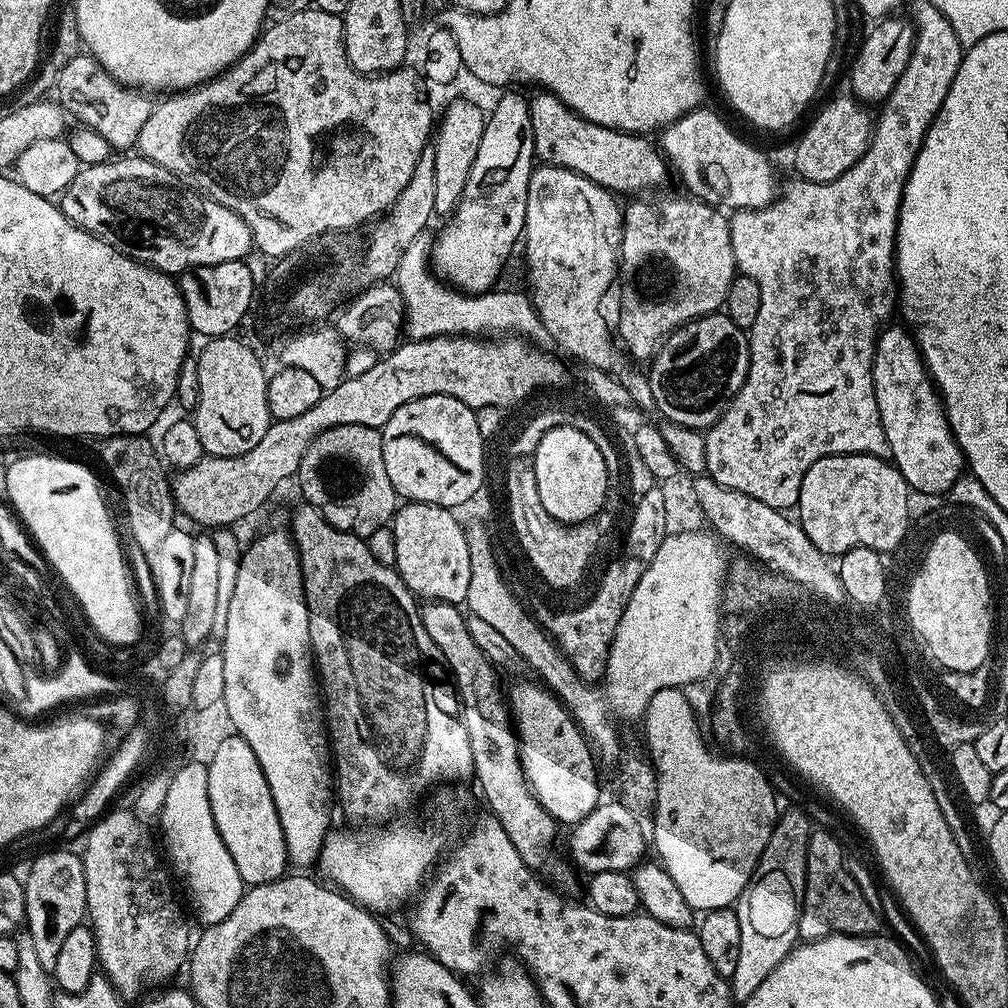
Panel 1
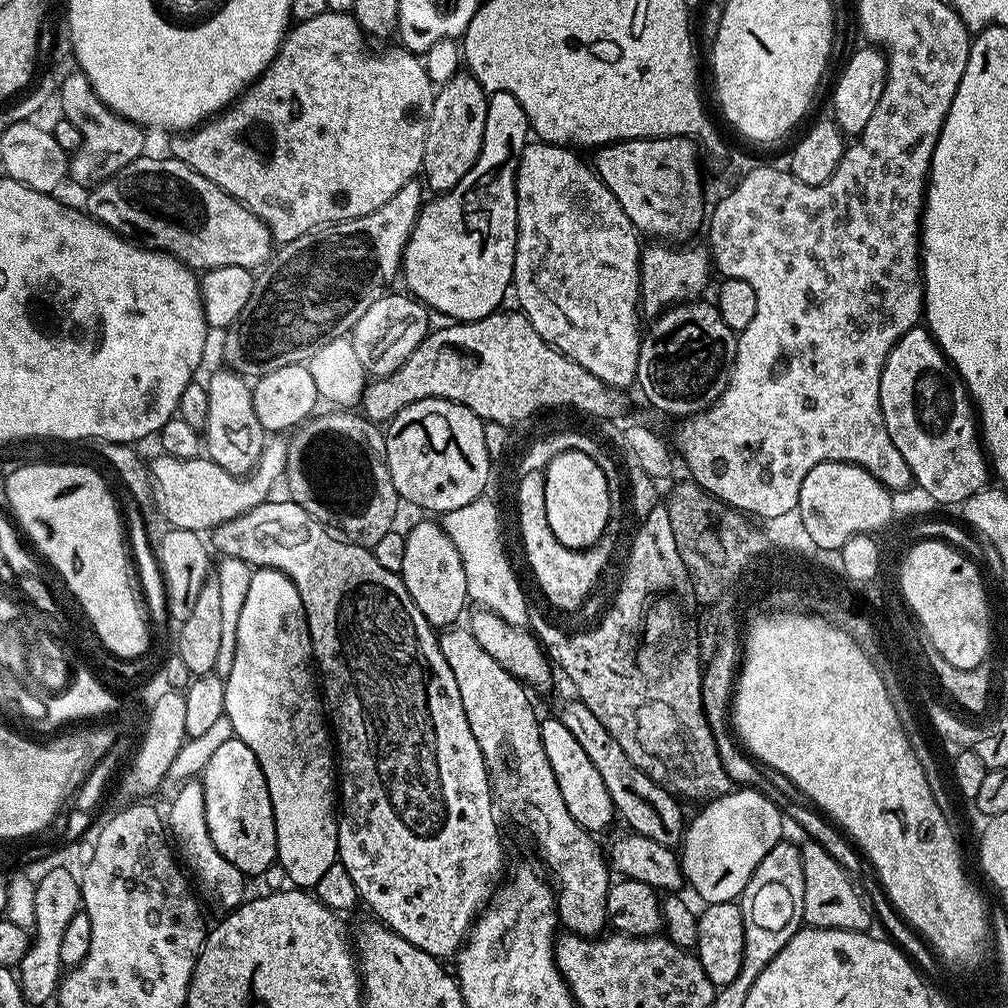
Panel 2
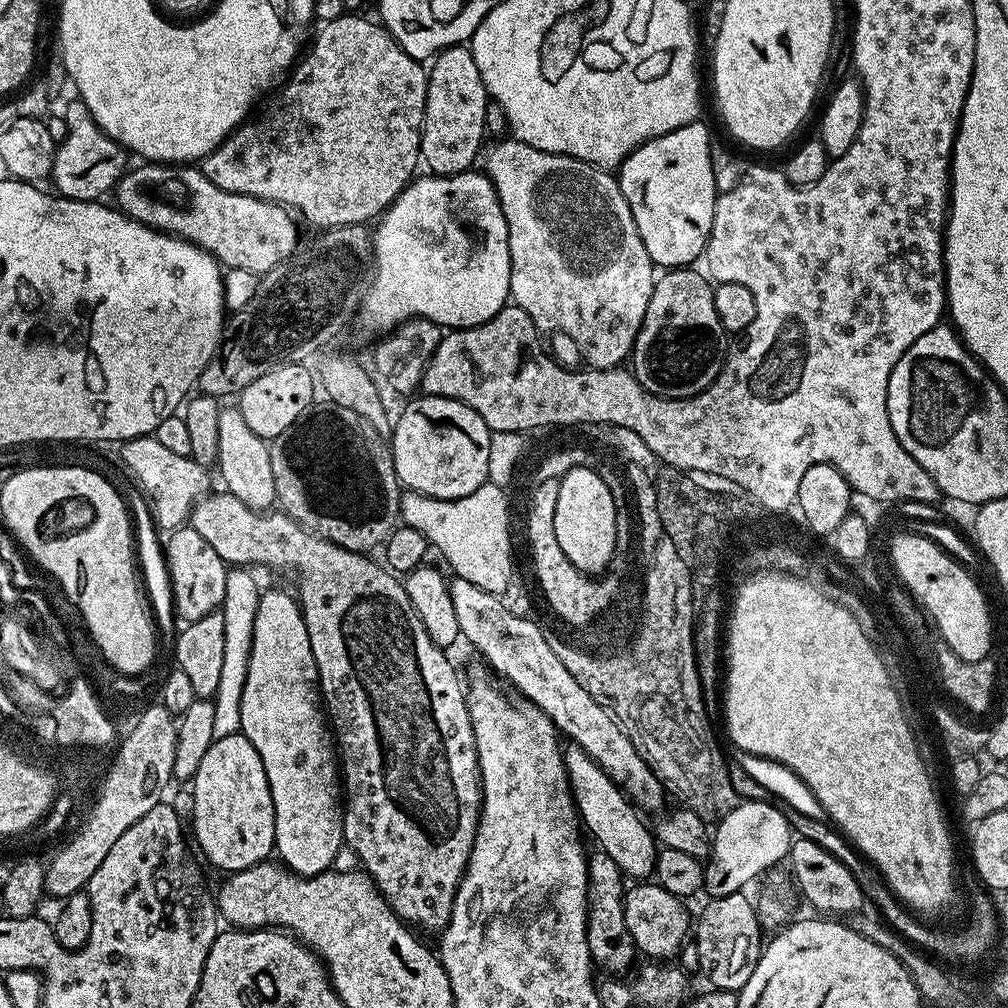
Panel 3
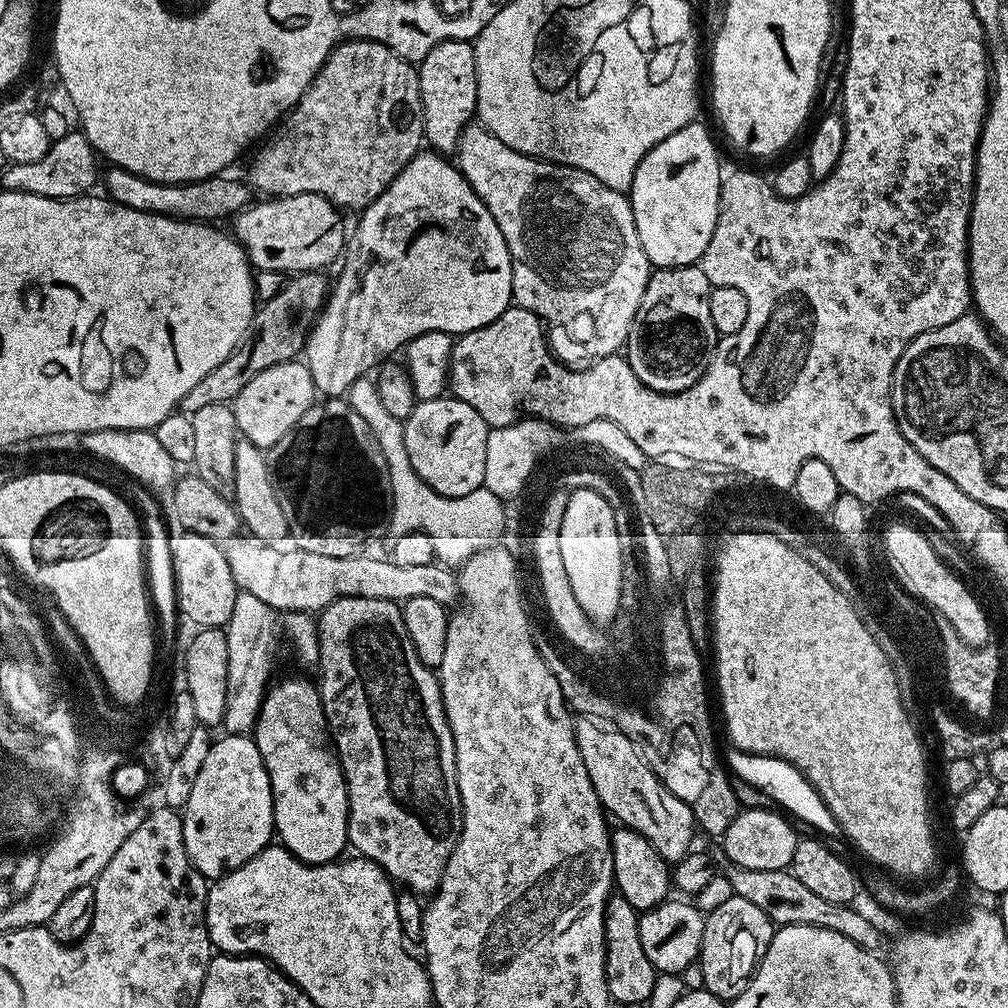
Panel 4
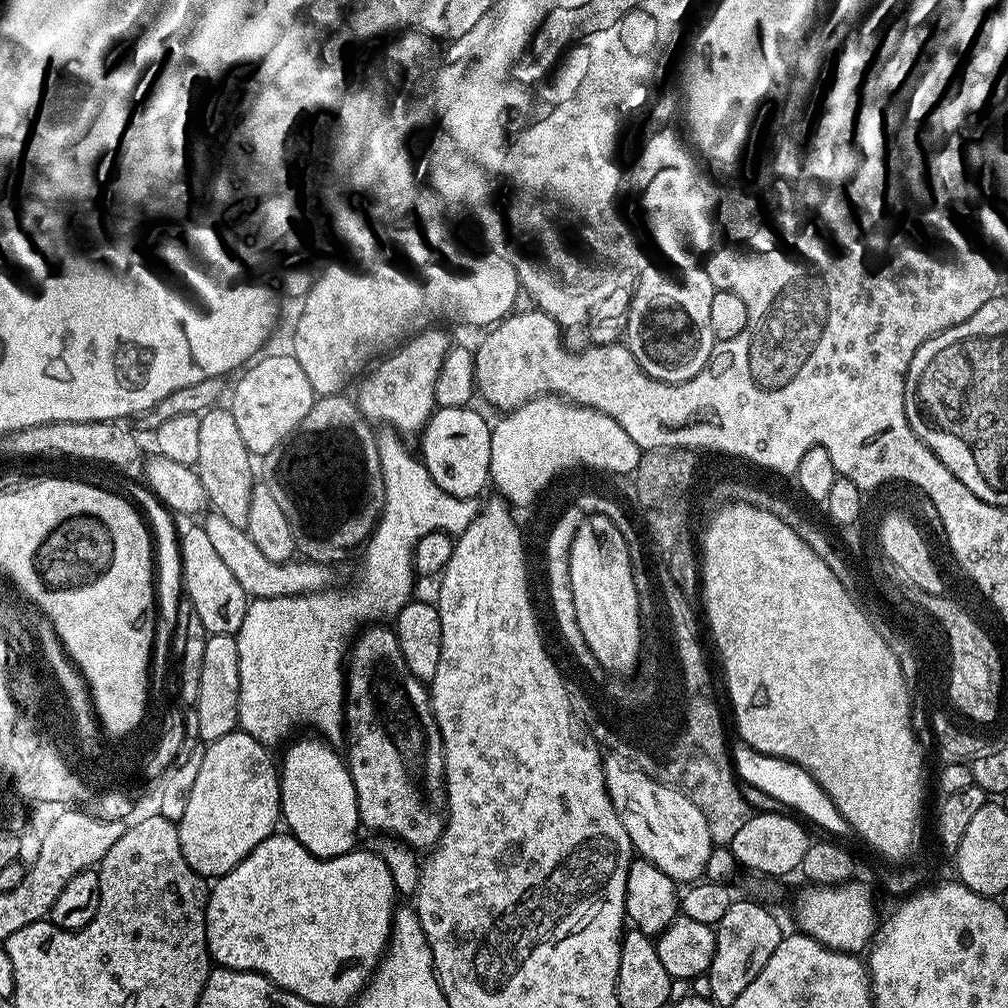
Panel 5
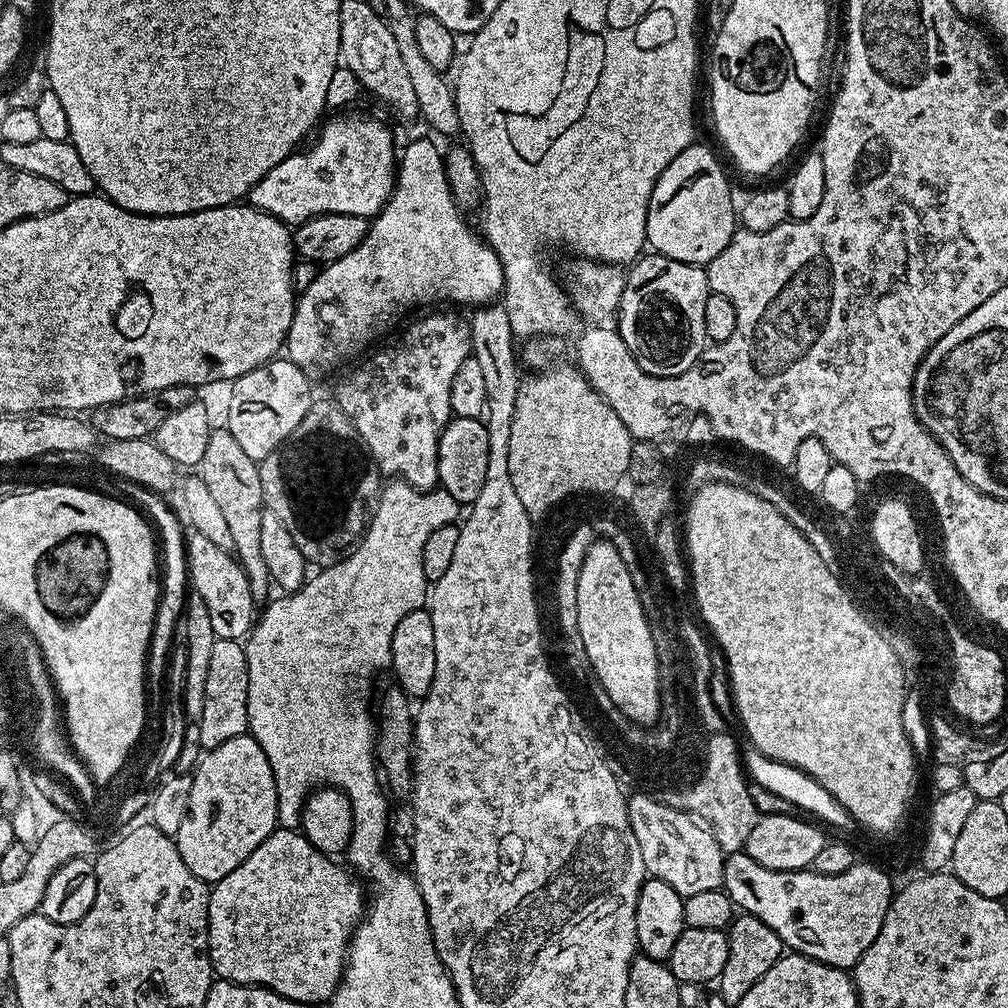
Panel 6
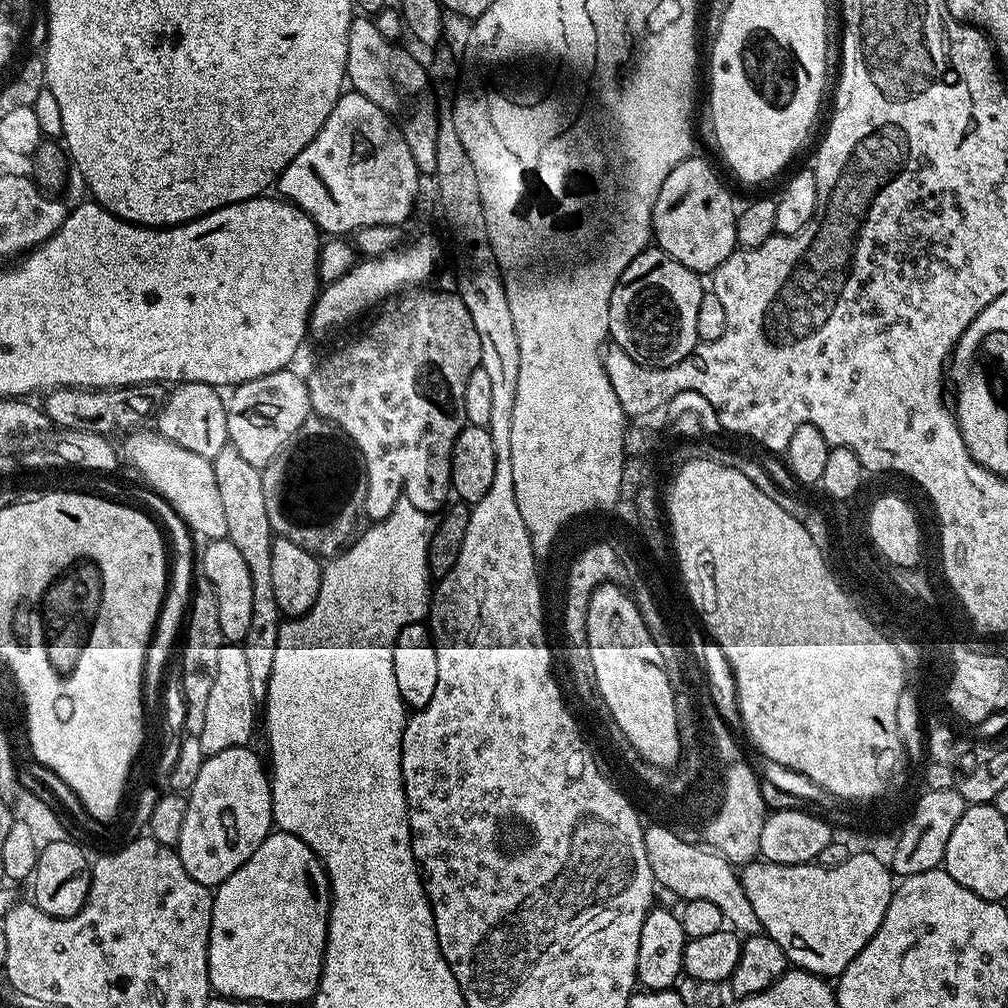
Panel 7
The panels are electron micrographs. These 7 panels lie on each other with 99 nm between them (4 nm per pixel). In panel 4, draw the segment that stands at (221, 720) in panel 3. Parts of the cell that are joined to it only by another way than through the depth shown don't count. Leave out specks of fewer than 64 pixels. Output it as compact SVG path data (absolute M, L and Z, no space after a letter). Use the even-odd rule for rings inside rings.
M237 591L234 614L226 626L230 674L226 690L226 714L222 725L225 733L248 734L256 727L264 693L268 691L273 679L272 663L276 660L276 639L280 636L280 624L276 619L278 613L275 608L266 606L266 602L254 598L254 594Z

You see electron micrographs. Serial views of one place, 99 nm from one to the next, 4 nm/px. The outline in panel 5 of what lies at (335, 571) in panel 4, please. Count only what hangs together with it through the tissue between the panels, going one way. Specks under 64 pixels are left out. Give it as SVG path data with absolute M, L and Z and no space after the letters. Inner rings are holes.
M215 514L203 517L202 527L210 537L214 551L221 556L222 562L234 578L238 578L238 586L249 598L261 600L262 598L282 598L283 596L304 596L307 592L323 592L331 589L333 569L326 564L313 564L312 561L303 558L287 560L285 564L270 562L270 558L264 557L250 542L250 538L234 522L226 522L226 518ZM208 516L208 517L207 517Z

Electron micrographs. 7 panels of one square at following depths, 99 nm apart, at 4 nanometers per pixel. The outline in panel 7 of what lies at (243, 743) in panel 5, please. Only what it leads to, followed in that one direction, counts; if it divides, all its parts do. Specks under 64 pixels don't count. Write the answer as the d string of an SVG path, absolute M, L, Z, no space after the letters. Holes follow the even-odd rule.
M251 747L231 748L222 750L222 754L207 757L198 774L198 782L194 782L192 791L187 793L186 814L182 820L181 834L175 849L180 854L182 866L186 866L186 874L194 878L194 882L204 884L208 889L215 889L222 883L258 846L264 841L269 832L273 831L272 823L272 785L270 772L258 757L252 753Z

